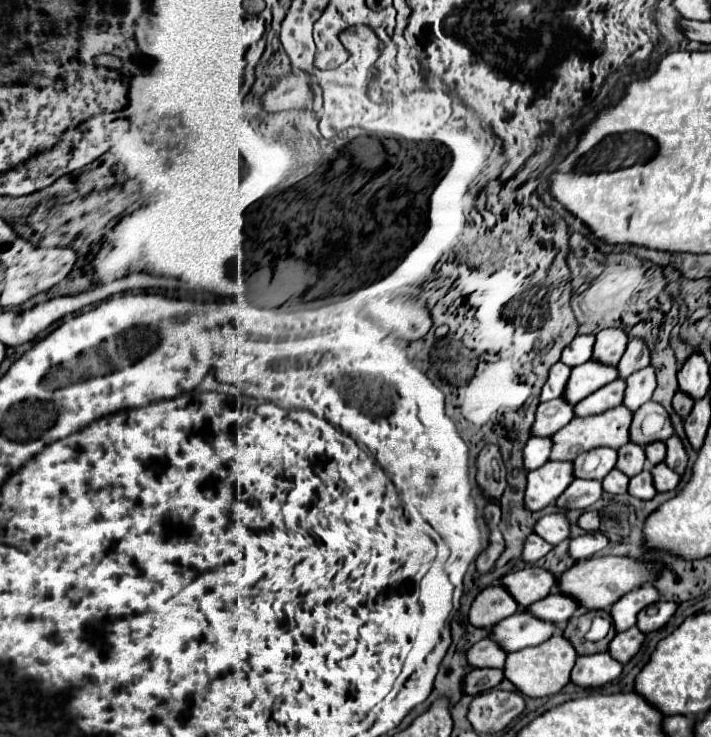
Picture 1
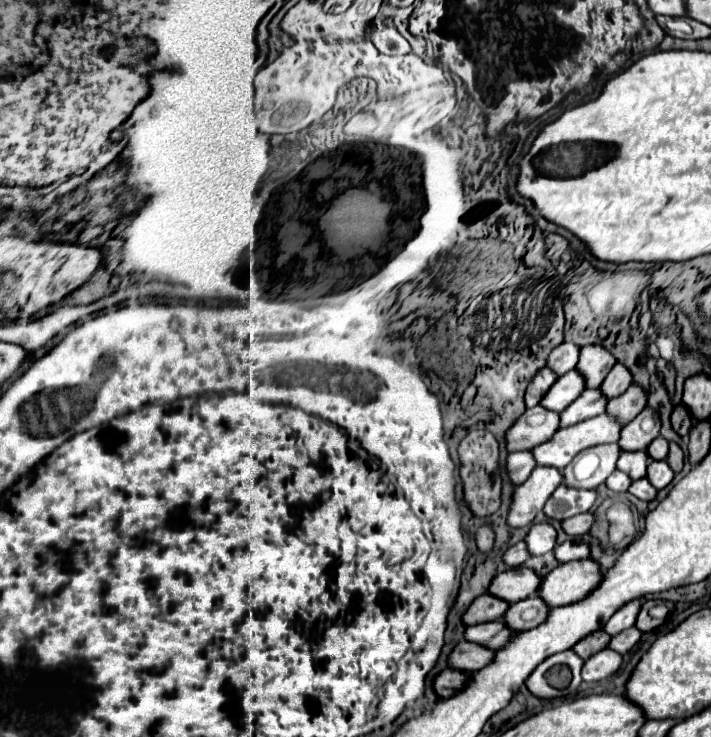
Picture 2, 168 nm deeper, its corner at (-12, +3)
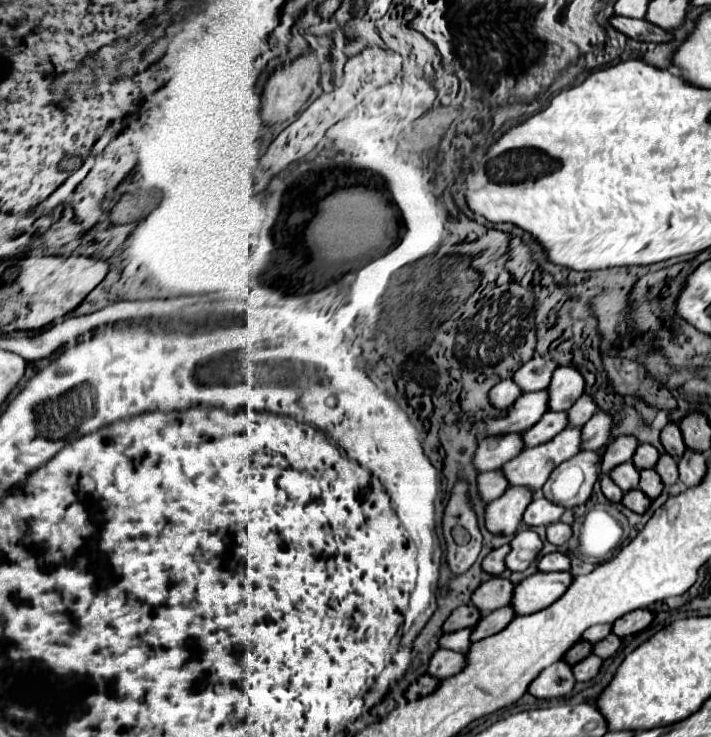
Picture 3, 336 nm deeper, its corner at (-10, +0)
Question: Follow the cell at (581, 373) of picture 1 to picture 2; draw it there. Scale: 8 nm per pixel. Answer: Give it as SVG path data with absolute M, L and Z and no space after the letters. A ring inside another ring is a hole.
M572 370L564 376L560 376L556 380L556 384L550 388L550 392L544 396L544 400L540 402L544 408L554 410L554 412L562 412L564 408L568 408L568 404L572 404L582 392L586 390L584 386L584 376L578 370Z

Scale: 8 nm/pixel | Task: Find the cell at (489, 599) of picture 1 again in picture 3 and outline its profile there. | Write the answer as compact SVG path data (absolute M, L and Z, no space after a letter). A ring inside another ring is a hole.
M464 605L464 607L458 607L450 613L450 617L442 625L442 631L452 633L452 631L458 631L458 629L474 627L474 623L478 623L478 619L480 619L478 609L472 607L472 605Z

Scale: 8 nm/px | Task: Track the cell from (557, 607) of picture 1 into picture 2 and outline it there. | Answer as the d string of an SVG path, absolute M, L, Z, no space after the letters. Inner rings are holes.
M530 596L528 600L512 604L504 614L504 620L508 626L512 626L512 630L532 630L548 618L550 610L552 608L540 596Z

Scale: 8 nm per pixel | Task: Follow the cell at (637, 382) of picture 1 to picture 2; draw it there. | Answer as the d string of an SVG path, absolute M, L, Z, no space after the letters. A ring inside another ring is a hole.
M632 384L624 394L608 402L608 412L622 424L628 424L648 404L648 390L642 384Z

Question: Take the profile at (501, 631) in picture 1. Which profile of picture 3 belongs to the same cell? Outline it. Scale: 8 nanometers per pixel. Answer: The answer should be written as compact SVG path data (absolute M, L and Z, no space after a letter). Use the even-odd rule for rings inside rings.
M460 629L454 633L446 633L440 637L440 647L442 649L450 649L456 653L466 653L470 649L470 631L472 629Z

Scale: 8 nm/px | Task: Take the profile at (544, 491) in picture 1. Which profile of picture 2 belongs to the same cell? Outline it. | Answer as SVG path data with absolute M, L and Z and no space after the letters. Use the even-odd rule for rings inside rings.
M538 466L532 472L532 476L516 488L508 524L514 528L532 524L536 514L542 512L544 504L548 502L552 492L562 484L562 480L564 480L564 476L558 468Z

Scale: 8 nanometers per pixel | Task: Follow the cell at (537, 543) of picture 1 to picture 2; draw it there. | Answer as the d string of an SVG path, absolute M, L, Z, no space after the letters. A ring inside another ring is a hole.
M524 540L518 542L518 544L514 544L510 550L504 552L504 560L506 560L508 566L520 566L520 564L524 564L528 558L530 558L530 552L528 552Z

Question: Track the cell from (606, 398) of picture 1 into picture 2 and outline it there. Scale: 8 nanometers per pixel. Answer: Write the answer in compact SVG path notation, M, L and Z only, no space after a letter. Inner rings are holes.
M590 388L588 392L582 392L574 404L570 404L562 416L564 416L564 424L562 426L572 426L572 424L578 424L582 420L588 420L588 418L594 418L598 414L604 414L606 412L606 406L608 406L608 398L604 396L604 392L600 388Z

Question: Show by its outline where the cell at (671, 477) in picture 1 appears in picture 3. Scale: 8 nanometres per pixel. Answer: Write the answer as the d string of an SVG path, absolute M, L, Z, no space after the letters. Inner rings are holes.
M644 469L644 471L640 471L640 489L646 493L646 497L650 497L650 499L656 499L660 493L662 493L662 489L664 489L664 485L662 485L662 481L660 481L660 477L658 477L658 473L654 471L654 469Z

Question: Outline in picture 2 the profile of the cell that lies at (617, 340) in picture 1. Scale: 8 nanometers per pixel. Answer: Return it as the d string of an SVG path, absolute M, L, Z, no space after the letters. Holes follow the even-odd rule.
M590 344L582 348L576 368L584 374L586 388L598 388L606 380L614 364L616 358L608 348L604 348L602 344Z

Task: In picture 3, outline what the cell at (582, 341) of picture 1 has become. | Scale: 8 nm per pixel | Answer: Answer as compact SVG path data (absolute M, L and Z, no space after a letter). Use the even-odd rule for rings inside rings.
M532 357L528 363L524 363L518 371L514 371L512 381L520 387L522 393L530 393L530 391L542 391L546 389L546 383L550 381L552 371L558 365L552 363L550 359L544 357Z

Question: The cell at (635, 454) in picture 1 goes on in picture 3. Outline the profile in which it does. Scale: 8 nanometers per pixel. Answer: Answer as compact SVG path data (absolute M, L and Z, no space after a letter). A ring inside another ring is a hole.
M628 461L628 463L622 463L620 467L616 467L616 469L610 473L610 479L612 479L612 481L626 493L626 491L638 487L640 471Z

